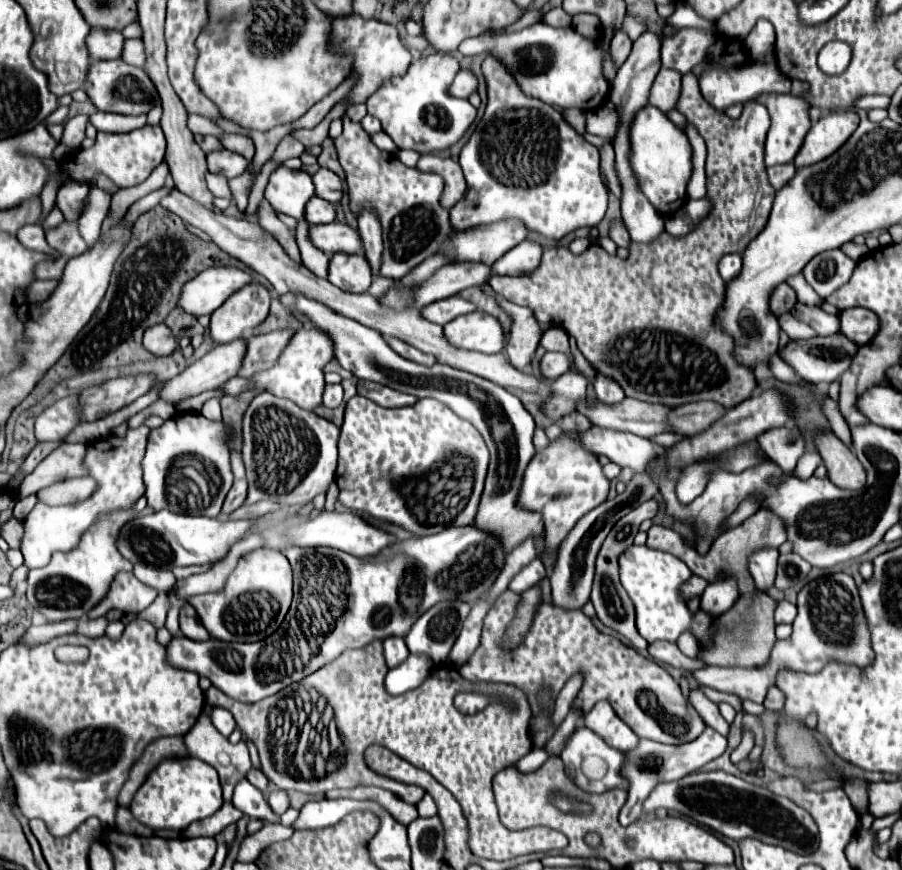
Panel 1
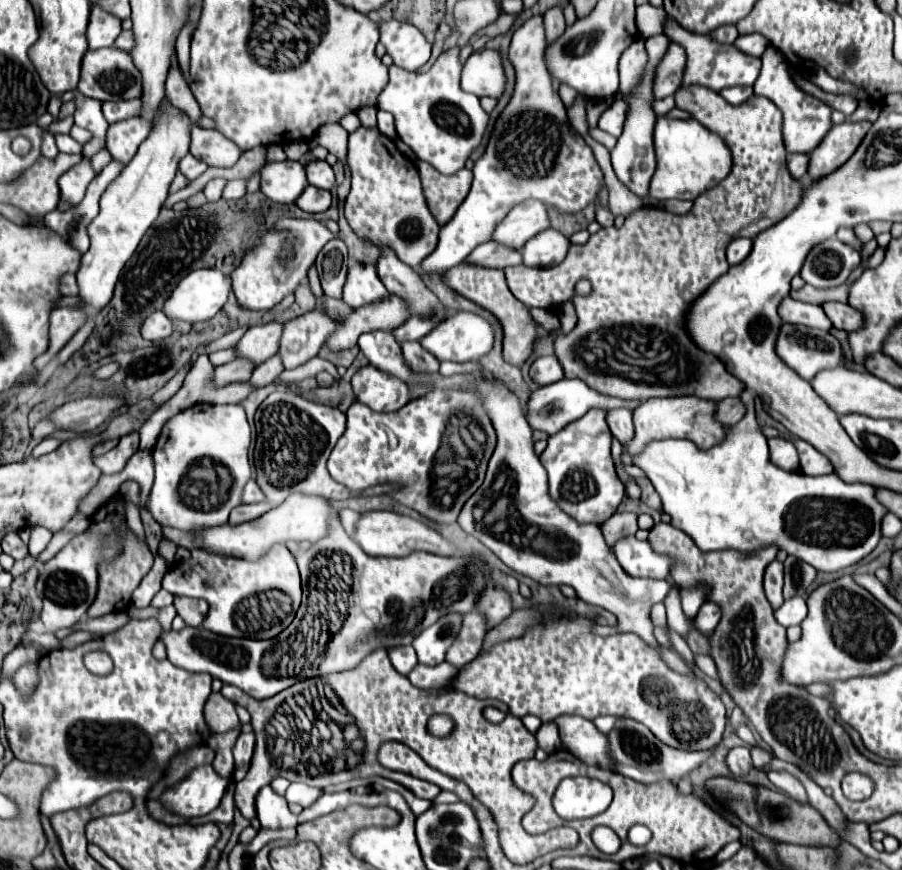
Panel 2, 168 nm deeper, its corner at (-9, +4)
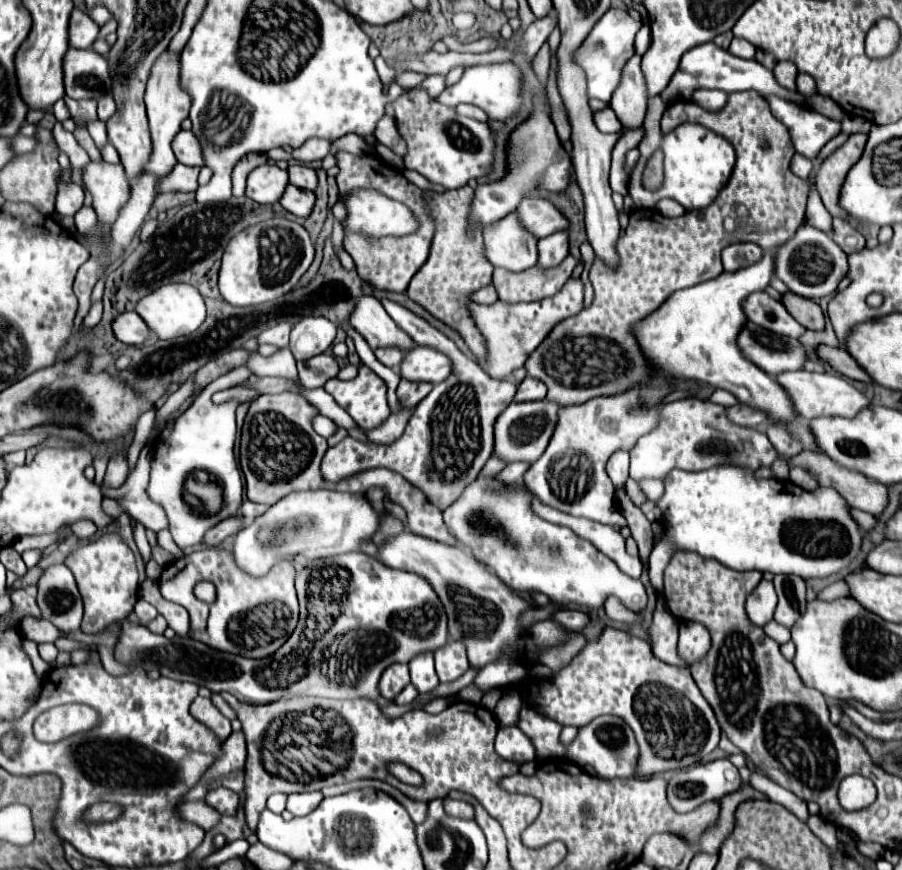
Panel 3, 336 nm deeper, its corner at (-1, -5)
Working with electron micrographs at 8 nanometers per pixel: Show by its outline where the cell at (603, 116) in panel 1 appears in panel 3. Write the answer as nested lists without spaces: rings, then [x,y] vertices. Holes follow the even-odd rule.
[[[605,108],[601,112],[595,112],[593,118],[595,118],[595,126],[601,132],[619,132],[621,130],[621,122],[619,122],[617,114],[611,108]]]

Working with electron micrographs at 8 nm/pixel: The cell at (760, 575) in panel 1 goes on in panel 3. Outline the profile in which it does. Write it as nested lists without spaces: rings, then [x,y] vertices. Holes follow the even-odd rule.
[[[761,580],[745,604],[749,620],[757,626],[765,626],[769,620],[773,620],[775,606],[777,606],[777,594],[773,582],[769,580]]]

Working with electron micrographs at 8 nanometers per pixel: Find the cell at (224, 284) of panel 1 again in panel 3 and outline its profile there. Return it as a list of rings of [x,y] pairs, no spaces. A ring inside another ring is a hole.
[[[167,284],[167,286],[161,286],[153,294],[141,298],[141,302],[137,304],[135,310],[137,310],[137,314],[141,318],[145,318],[151,332],[157,334],[161,340],[193,334],[193,330],[197,330],[201,326],[201,322],[205,322],[205,316],[207,316],[205,298],[191,284]]]

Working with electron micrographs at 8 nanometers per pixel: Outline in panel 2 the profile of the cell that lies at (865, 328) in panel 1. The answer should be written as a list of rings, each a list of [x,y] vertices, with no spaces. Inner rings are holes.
[[[827,301],[821,303],[825,315],[831,319],[835,329],[843,329],[843,331],[853,331],[861,327],[861,315],[847,303],[835,303],[835,301]]]

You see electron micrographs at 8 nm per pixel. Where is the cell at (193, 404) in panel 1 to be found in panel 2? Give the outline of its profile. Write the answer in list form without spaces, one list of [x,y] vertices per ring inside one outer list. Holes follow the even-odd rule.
[[[279,353],[277,355],[273,355],[273,357],[269,357],[269,361],[263,361],[255,371],[253,371],[253,375],[251,375],[251,383],[255,385],[255,387],[265,387],[265,385],[269,385],[275,377],[279,377],[283,373],[283,361],[281,361],[281,357],[279,357]]]

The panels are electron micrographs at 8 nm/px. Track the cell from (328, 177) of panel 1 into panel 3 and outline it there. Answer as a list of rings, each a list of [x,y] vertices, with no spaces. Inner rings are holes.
[[[291,164],[289,166],[289,182],[313,192],[317,188],[317,172],[313,168],[307,168],[301,164]]]

